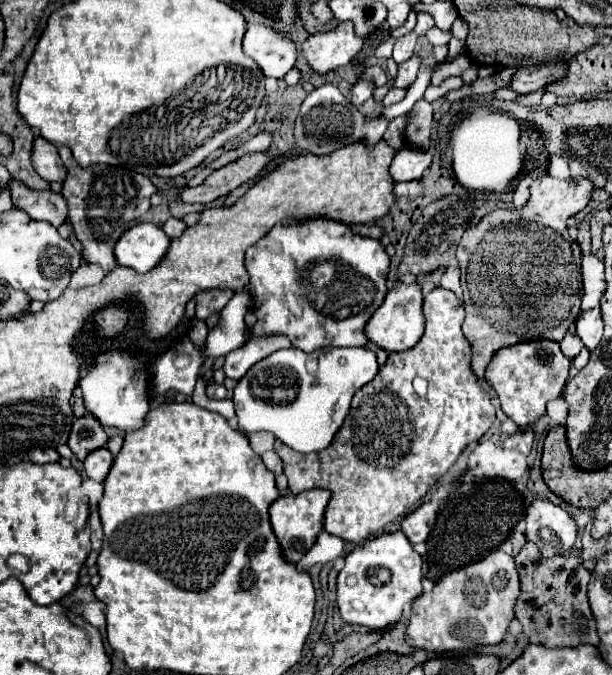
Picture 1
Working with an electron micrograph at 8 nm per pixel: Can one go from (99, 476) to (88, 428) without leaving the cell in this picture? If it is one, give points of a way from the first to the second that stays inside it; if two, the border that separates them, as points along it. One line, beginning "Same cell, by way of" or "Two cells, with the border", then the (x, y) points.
Two cells, with the border (83, 461), (86, 459), (86, 456), (88, 456), (90, 452), (95, 452), (100, 448), (107, 447)

